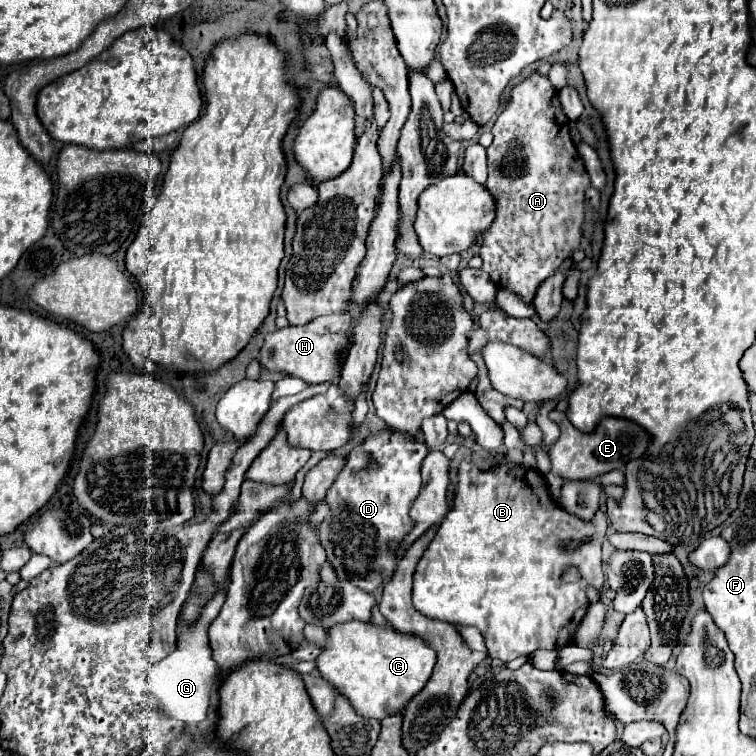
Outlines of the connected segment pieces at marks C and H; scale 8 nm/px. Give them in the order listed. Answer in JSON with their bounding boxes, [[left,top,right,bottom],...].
[[317,620,437,718],[259,314,351,384]]

